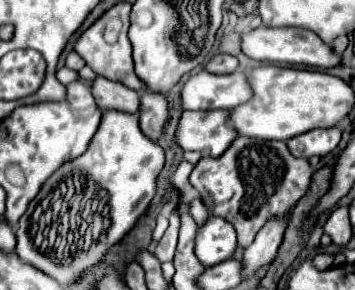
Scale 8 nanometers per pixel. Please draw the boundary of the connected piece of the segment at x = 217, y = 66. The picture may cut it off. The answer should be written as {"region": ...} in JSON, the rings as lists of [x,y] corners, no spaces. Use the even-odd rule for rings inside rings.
{"region":[[[215,55],[211,61],[205,65],[209,73],[223,75],[223,73],[233,73],[237,69],[237,59],[233,55]]]}

